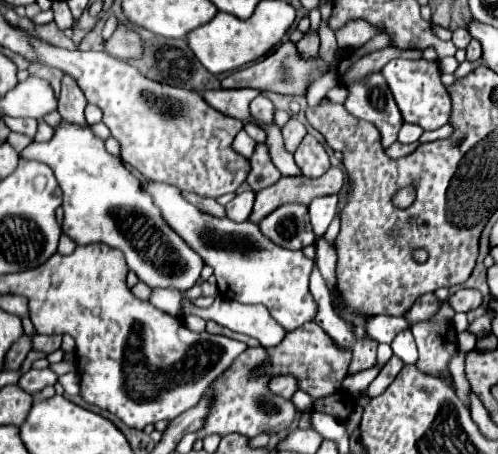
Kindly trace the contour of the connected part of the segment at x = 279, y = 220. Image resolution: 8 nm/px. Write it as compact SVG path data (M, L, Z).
M297 203L279 207L259 223L261 233L285 249L303 249L313 245L315 235L309 225L307 207Z

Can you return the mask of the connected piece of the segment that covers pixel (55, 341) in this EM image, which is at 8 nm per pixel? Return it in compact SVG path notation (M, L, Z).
M35 335L33 337L33 349L43 351L43 353L53 353L61 347L61 339L63 335Z

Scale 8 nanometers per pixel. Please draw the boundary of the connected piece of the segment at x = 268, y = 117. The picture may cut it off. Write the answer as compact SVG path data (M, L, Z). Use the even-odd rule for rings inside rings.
M259 95L251 101L251 115L257 119L257 121L263 121L263 123L271 123L273 121L273 103L265 97L265 95Z

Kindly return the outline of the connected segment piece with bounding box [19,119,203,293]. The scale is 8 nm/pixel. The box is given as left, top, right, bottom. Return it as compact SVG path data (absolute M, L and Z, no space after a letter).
M61 119L53 139L47 143L31 143L19 155L41 161L53 169L63 191L63 233L77 245L105 243L121 249L129 271L151 289L169 287L185 293L197 283L203 269L201 257L167 225L161 209L153 203L151 195L143 191L139 179L123 167L119 157L105 151L103 141L89 125L75 125Z

